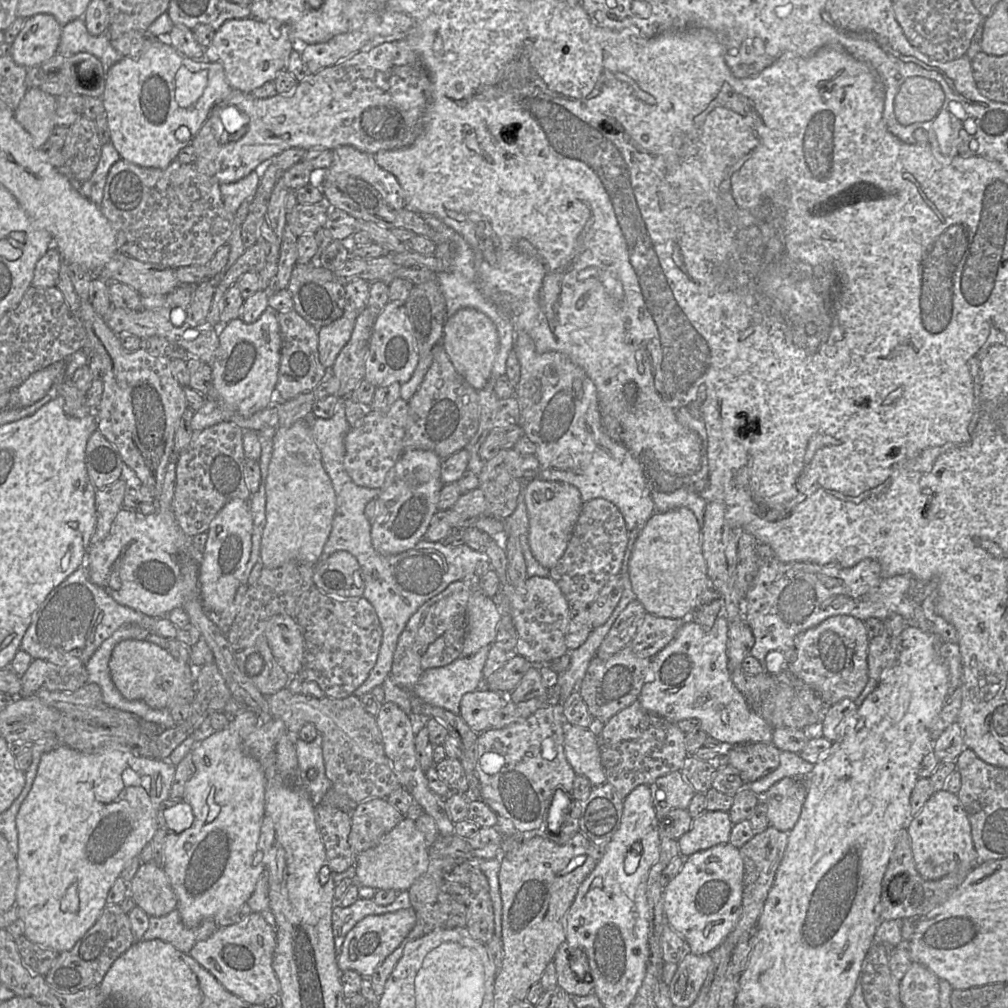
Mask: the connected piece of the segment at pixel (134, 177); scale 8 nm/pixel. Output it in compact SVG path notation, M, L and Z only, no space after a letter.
M121 158L110 169L100 209L112 226L126 238L120 249L122 253L144 263L172 269L206 265L218 249L228 243L234 221L238 225L244 223L253 198L245 199L233 215L224 207L220 185L215 177L204 174L195 164L183 164L175 160L165 169L146 168Z

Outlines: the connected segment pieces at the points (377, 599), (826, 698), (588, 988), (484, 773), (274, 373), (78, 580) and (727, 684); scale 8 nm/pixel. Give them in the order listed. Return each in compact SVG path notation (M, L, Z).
M339 398L331 418L316 418L310 432L321 453L322 464L331 480L336 501L331 532L324 545L321 559L337 551L346 551L356 558L364 582L362 597L374 607L382 630L382 641L375 666L353 694L361 698L373 688L381 686L391 674L399 636L411 616L449 584L472 576L478 562L483 559L483 552L472 550L466 544L449 546L443 542L430 542L426 539L421 539L413 548L396 555L385 556L374 549L371 540L371 520L365 516L365 507L368 502L378 497L380 490L356 485L345 470L344 439L351 428L345 416L345 398Z
M836 615L825 619L795 639L797 657L788 663L788 670L808 684L827 706L844 698L855 701L865 688L868 676L869 637L862 620L851 615Z
M566 941L557 949L553 961L557 973L557 985L565 990L570 996L586 996L594 991L594 980L588 984L583 980L585 974L590 971L586 972L583 966L576 966L575 961L571 961L570 964L570 948Z
M548 704L538 709L534 714L521 722L513 723L501 729L489 728L478 736L476 745L476 772L480 784L480 799L482 799L499 817L510 820L519 833L529 831L540 832L543 821L545 820L545 814L549 813L551 809L552 800L555 801L560 794L565 795L564 792L570 794L571 797L576 773L567 761L564 749L564 733L567 725L570 724L568 724L565 719L563 704Z
M267 308L259 319L251 324L240 317L231 320L218 336L218 354L211 365L212 379L216 397L207 399L206 404L195 412L191 420L193 431L200 431L221 422L231 422L234 415L249 417L267 408L271 404L271 395L275 389L280 364L281 336L276 311Z
M86 565L80 566L69 575L61 584L55 587L34 612L32 621L20 643L20 650L30 654L33 659L43 659L59 666L75 666L84 664L103 643L117 629L125 625L137 625L166 639L176 639L178 628L166 616L151 617L132 608L118 604L101 586L90 579Z
M725 615L718 617L710 629L704 629L693 620L685 622L674 639L651 659L647 681L642 687L638 701L646 711L675 723L696 718L709 736L722 743L772 743L773 727L750 707L732 681L728 657L728 631Z

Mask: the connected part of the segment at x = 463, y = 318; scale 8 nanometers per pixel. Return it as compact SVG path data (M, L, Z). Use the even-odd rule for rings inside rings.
M462 308L448 317L440 341L457 372L476 391L485 387L499 348L499 337L495 324L484 313L473 308Z

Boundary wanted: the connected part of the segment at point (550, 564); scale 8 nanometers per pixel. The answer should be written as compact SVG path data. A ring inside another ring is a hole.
M529 480L524 501L529 520L529 545L534 558L545 568L553 568L565 553L574 527L580 516L583 501L580 491L564 482Z

